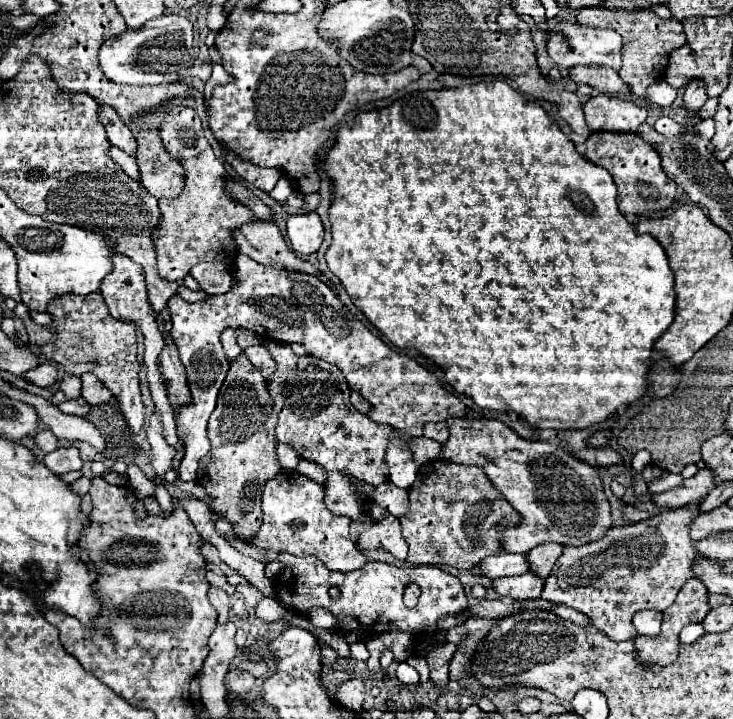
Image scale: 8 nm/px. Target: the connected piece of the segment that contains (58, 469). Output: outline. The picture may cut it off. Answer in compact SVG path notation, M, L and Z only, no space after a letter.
M60 446L54 452L44 456L44 464L54 472L54 474L66 474L72 470L80 470L82 468L82 458L78 454L78 450L74 446Z

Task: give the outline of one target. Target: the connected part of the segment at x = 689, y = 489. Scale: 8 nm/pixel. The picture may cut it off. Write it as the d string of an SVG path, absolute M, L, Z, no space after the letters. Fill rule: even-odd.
M704 466L698 470L696 476L684 480L682 486L672 488L672 490L662 492L662 494L654 494L652 500L658 506L672 506L672 508L680 508L680 506L688 506L688 504L700 504L714 486L716 486L714 474L708 466Z

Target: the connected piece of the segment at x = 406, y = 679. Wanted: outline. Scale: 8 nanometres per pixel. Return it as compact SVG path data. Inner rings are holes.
M398 662L398 668L396 668L396 676L398 676L398 680L402 682L402 684L406 684L406 686L418 686L418 672L408 664L408 662Z

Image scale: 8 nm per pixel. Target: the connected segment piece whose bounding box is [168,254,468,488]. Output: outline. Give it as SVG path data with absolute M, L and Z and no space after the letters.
M238 254L236 256L236 270L234 270L236 278L240 280L238 286L232 286L230 292L220 294L220 296L210 296L208 300L202 302L184 302L178 296L172 296L168 302L170 308L170 318L172 318L172 338L174 344L180 352L180 360L186 368L186 376L188 376L188 386L190 386L190 394L192 394L192 402L184 404L180 408L174 408L174 418L176 418L176 432L182 438L182 444L186 448L182 466L178 470L178 478L182 482L186 480L196 480L196 470L198 470L198 462L200 458L210 450L210 438L208 438L208 418L214 412L216 406L216 396L218 390L224 383L226 372L228 372L228 358L224 354L222 344L220 344L220 334L224 328L246 328L252 330L256 334L260 334L260 338L268 338L268 340L278 340L278 342L298 342L302 344L312 356L318 356L334 366L338 366L342 370L342 374L348 380L350 390L358 392L362 398L366 398L374 410L370 412L370 418L374 422L382 422L382 424L390 424L394 428L400 430L400 436L394 438L390 442L390 448L386 452L386 464L390 466L390 482L394 482L398 488L410 488L414 478L416 478L416 466L412 462L412 454L406 450L406 438L412 436L422 436L422 426L426 422L440 422L440 420L448 420L450 416L458 416L458 414L466 414L468 408L450 392L444 390L444 386L428 372L424 370L420 364L416 364L416 360L412 360L406 354L400 354L396 350L392 350L390 346L386 346L378 336L374 336L336 296L334 290L330 290L324 282L320 282L318 278L310 276L310 274L302 274L302 272L290 272L290 270L276 270L270 266L262 266L258 262L254 262L248 256Z

